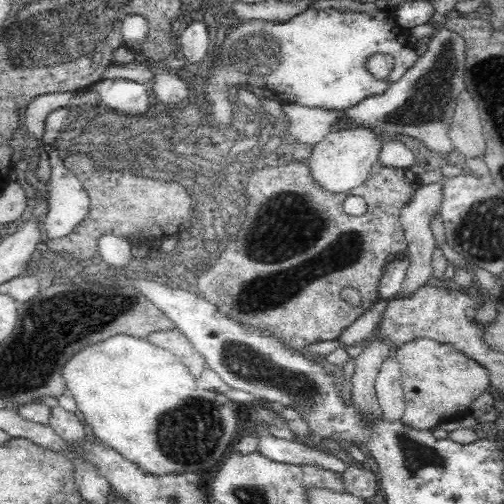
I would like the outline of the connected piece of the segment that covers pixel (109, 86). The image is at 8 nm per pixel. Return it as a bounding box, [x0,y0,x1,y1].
[92,79,153,116]

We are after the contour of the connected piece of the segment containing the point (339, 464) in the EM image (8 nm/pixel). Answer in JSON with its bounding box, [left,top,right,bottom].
[256,433,350,474]

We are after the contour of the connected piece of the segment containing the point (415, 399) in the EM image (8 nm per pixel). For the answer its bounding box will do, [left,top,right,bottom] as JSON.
[392,338,490,430]

